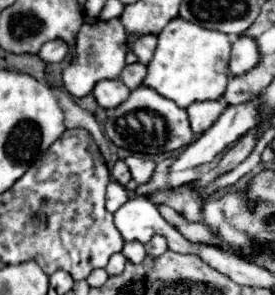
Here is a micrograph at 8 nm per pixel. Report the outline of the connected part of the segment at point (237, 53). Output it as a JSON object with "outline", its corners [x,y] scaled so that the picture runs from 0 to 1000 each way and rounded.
{"outline":[[[876,119],[847,153],[840,153],[840,214],[833,234],[847,254],[898,247],[942,214],[942,173],[927,153],[927,132]]]}

